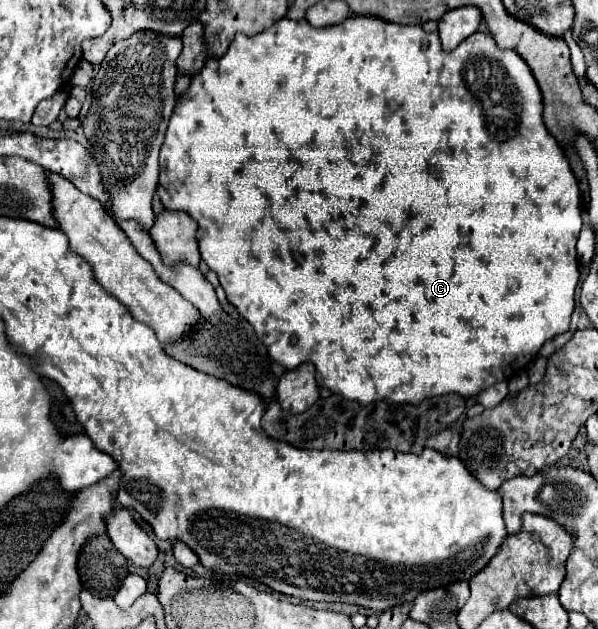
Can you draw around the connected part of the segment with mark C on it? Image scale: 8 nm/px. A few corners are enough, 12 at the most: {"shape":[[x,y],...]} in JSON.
{"shape":[[282,18],[158,196],[272,360],[476,396],[568,332],[578,180],[476,32]]}

